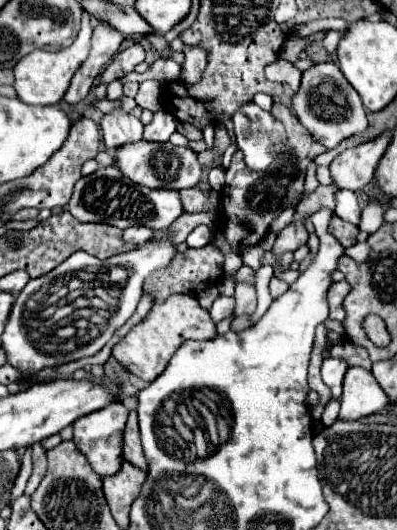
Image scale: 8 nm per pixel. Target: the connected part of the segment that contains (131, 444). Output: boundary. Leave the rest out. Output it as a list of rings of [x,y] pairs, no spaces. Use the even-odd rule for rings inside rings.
[[[129,411],[129,419],[125,425],[125,433],[123,433],[123,457],[141,467],[143,471],[147,471],[147,459],[143,455],[141,449],[141,441],[139,441],[139,427],[137,427],[137,411]]]

